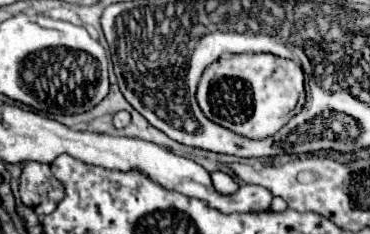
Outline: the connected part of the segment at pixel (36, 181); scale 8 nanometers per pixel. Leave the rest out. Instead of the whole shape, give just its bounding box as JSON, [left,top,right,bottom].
[19,161,65,215]

